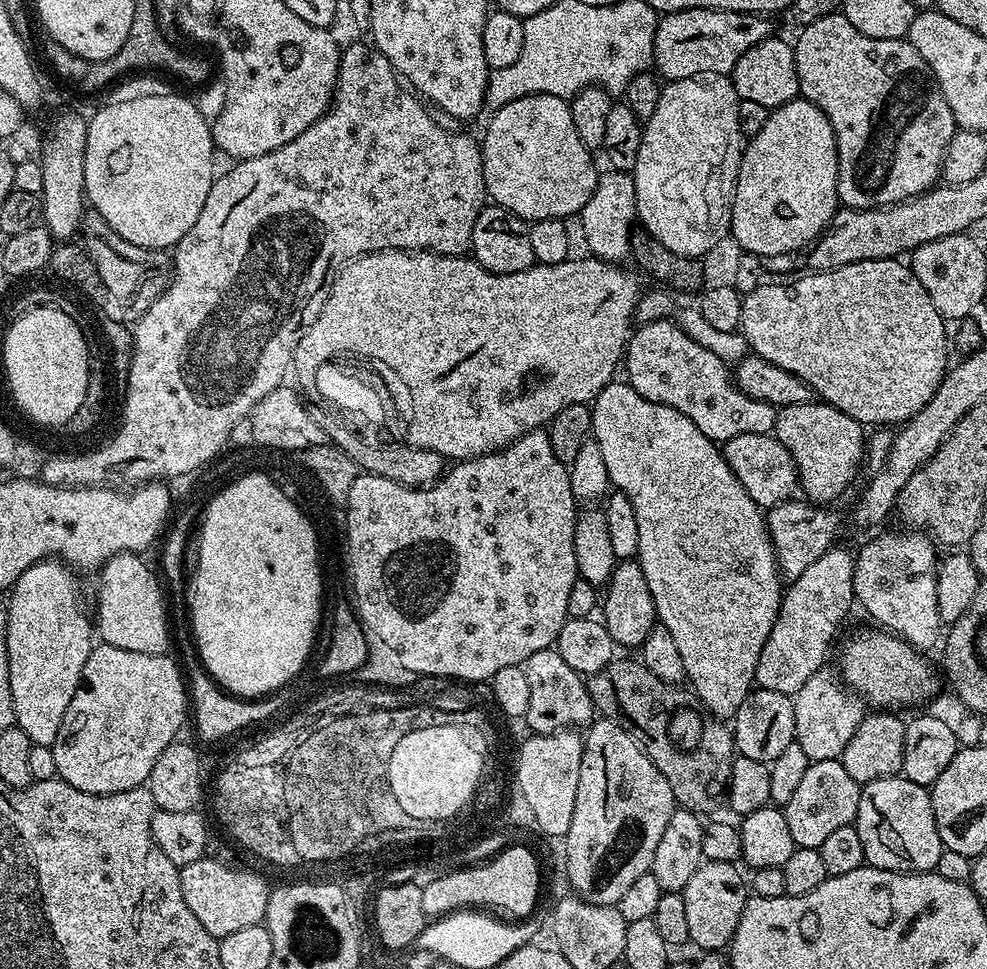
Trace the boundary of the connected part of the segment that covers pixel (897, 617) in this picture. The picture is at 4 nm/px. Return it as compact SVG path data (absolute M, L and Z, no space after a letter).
M904 530L900 532L888 532L885 536L876 536L868 545L865 546L861 552L855 555L855 564L853 566L853 597L860 602L861 606L877 620L881 629L887 630L900 637L901 640L911 644L917 650L925 650L924 648L932 648L936 644L936 639L941 639L942 625L940 622L940 615L938 614L938 586L936 585L936 573L938 571L938 551L937 545L933 543L929 537L923 534L917 534L912 530Z

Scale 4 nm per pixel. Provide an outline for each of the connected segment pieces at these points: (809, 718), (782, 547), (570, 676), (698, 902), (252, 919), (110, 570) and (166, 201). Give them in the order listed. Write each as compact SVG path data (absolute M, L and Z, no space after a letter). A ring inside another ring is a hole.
M816 671L792 696L794 730L796 731L794 743L800 747L802 754L806 754L810 762L839 760L840 755L846 750L846 742L854 738L854 730L858 730L858 726L866 715L865 705L853 699L842 687L841 681L833 673L832 677L826 671Z
M800 498L787 500L767 509L768 537L776 556L777 569L785 581L791 582L799 578L808 566L813 565L817 558L833 547L832 539L840 528L840 516L832 510L828 506L813 506Z
M538 650L538 654L530 654L522 667L530 686L530 700L522 717L529 733L546 736L551 732L580 730L593 723L594 709L585 681L562 662L556 651Z
M709 860L701 863L696 873L686 882L682 895L686 902L686 930L688 939L694 945L704 948L700 950L724 950L732 943L732 936L738 930L738 922L742 918L742 910L750 899L749 889L746 887L746 880L740 877L735 863L723 864L717 860Z
M205 858L190 862L180 868L182 890L190 910L206 930L217 938L234 934L234 930L243 930L245 926L261 923L268 915L270 884L267 884L256 872L247 872L244 868L231 868L220 860Z
M120 552L104 565L104 577L100 580L98 636L103 643L122 650L163 656L172 644L168 604L164 601L165 585L157 573L157 577L152 573L151 566L144 559L143 555L134 552Z
M160 92L157 96L136 96L133 100L116 100L105 108L97 110L93 116L87 117L86 146L85 146L85 176L84 190L86 200L119 236L126 238L134 246L143 248L155 248L157 250L171 249L198 222L198 214L202 214L202 206L206 206L206 194L210 194L214 171L212 172L212 130L209 121L204 121L204 116L184 96L171 96L168 92Z

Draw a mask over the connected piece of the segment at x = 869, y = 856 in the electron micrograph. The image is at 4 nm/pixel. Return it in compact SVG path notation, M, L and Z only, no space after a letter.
M903 774L863 785L854 823L858 830L858 838L862 838L865 861L871 867L887 872L931 872L938 866L939 856L945 850L940 841L938 826L934 822L931 791L923 784L910 782Z

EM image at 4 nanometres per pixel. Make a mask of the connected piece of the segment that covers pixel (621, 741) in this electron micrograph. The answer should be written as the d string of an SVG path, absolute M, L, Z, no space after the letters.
M597 719L583 737L584 753L576 772L576 797L564 839L564 872L573 893L587 904L615 906L628 887L650 869L655 847L674 811L666 778L647 754L613 720Z

